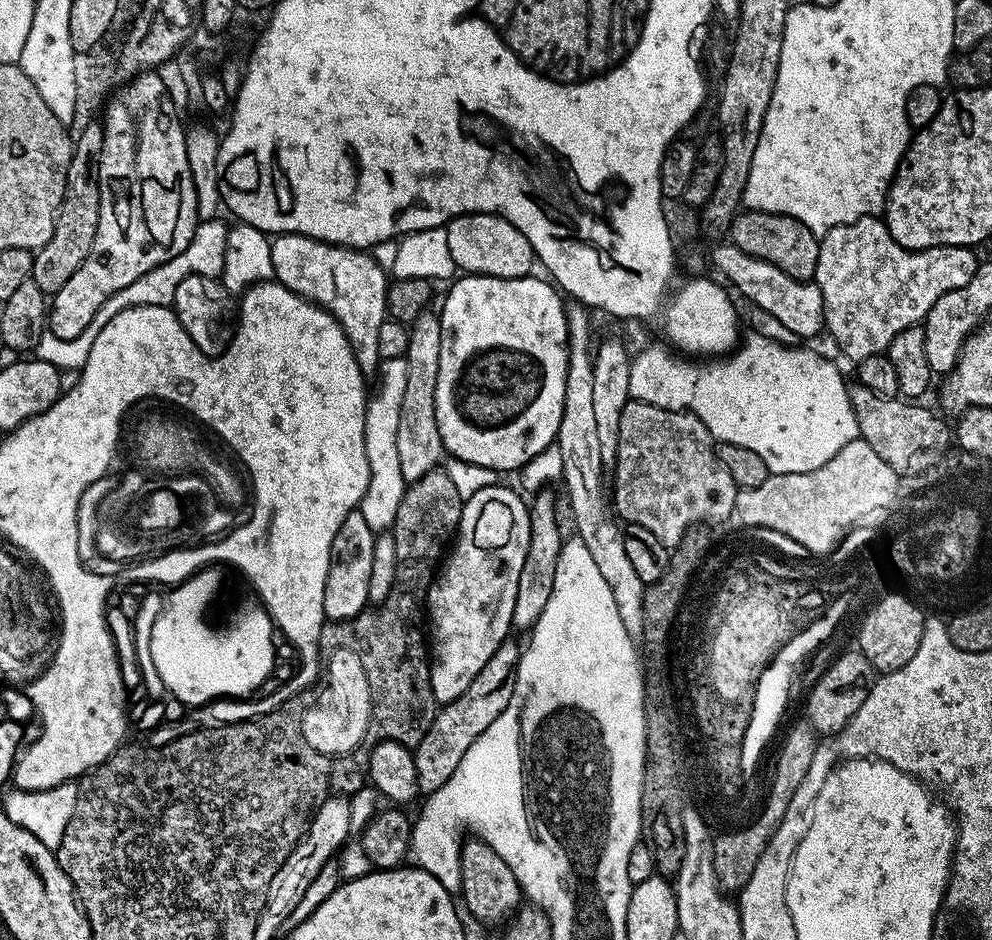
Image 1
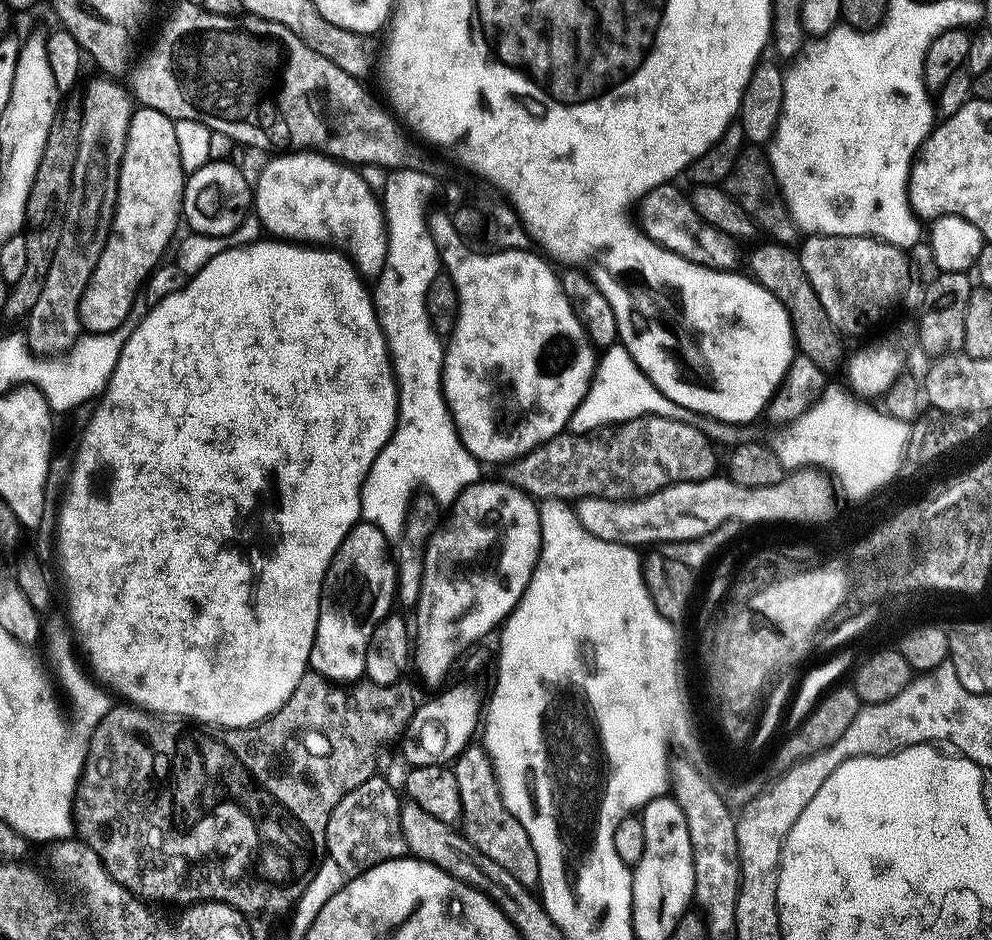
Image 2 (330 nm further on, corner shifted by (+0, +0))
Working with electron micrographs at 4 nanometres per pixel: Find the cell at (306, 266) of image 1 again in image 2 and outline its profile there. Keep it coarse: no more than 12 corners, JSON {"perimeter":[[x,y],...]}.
{"perimeter":[[276,154],[254,180],[269,237],[379,277],[388,229],[355,167]]}

